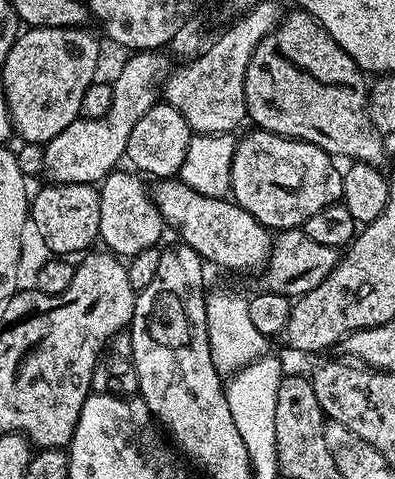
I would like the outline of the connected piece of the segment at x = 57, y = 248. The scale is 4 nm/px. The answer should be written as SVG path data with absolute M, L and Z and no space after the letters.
M50 182L47 185L47 188L40 189L36 194L33 193L30 201L29 223L32 228L38 231L43 246L50 251L47 253L58 258L73 257L75 255L73 252L85 253L91 247L89 244L98 240L98 231L100 230L100 194L98 188L92 184L56 184Z

